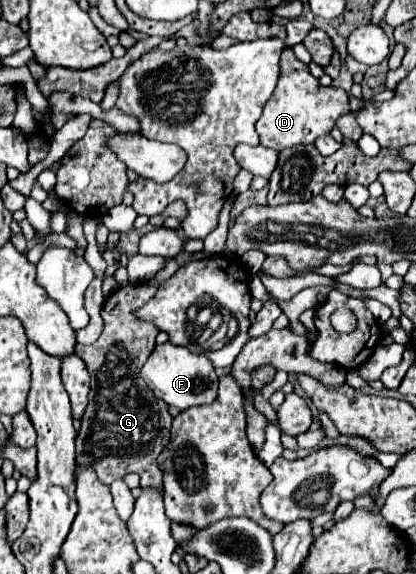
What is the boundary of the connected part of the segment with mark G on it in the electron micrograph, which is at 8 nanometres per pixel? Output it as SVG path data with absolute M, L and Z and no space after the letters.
M128 283L114 293L106 297L106 303L102 307L102 317L104 317L104 331L100 339L90 345L76 345L76 355L82 357L86 363L90 377L92 377L92 389L90 389L90 403L86 407L86 413L82 417L82 429L76 439L76 463L80 467L94 467L98 477L102 477L104 485L110 485L112 481L124 477L128 472L138 473L141 487L152 487L162 489L162 471L158 469L158 455L160 451L168 445L170 441L170 425L172 425L172 415L168 413L168 405L162 403L142 381L140 369L150 357L150 351L156 345L156 335L158 327L152 323L140 323L134 319L132 311L142 307L154 293L158 291L158 285L148 285L148 283Z

